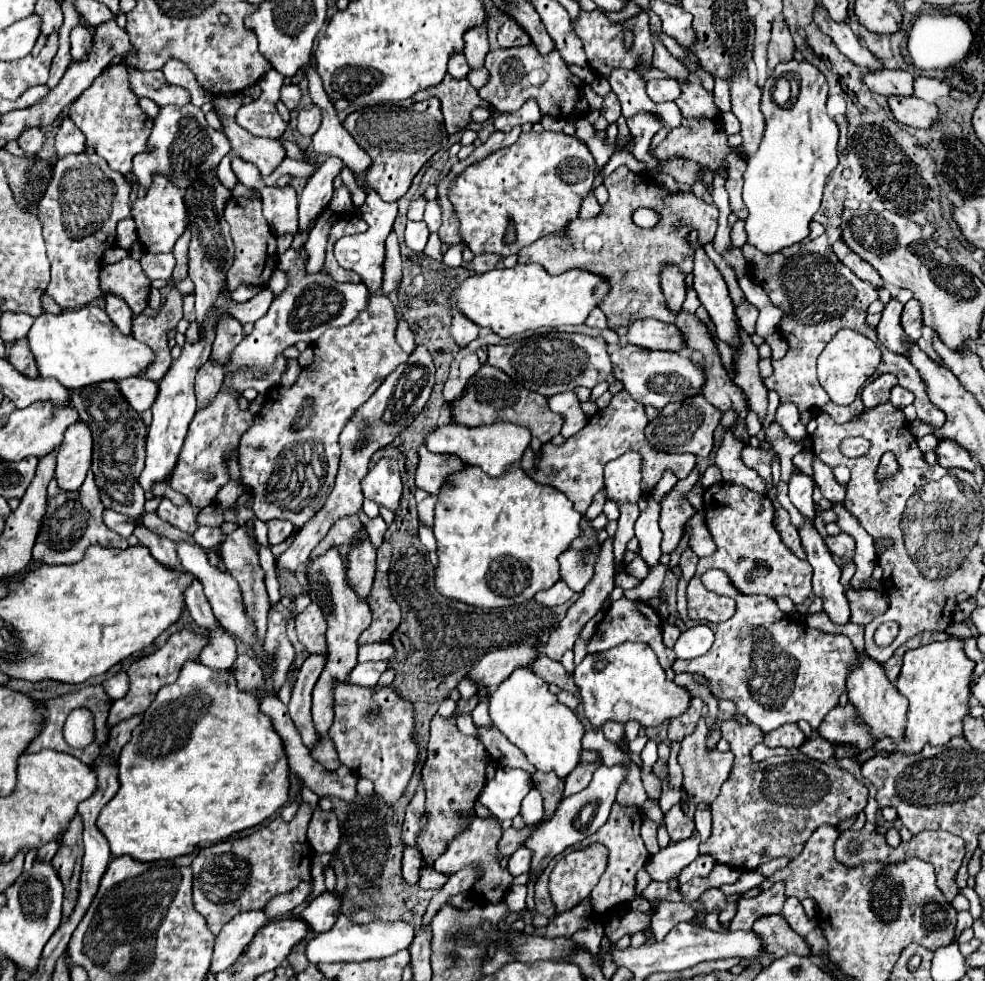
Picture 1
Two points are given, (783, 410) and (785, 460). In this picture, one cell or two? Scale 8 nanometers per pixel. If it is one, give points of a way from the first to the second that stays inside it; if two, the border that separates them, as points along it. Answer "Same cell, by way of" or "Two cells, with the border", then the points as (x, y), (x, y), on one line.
Two cells, with the border (775, 421), (781, 425), (783, 430), (794, 441), (798, 442)

